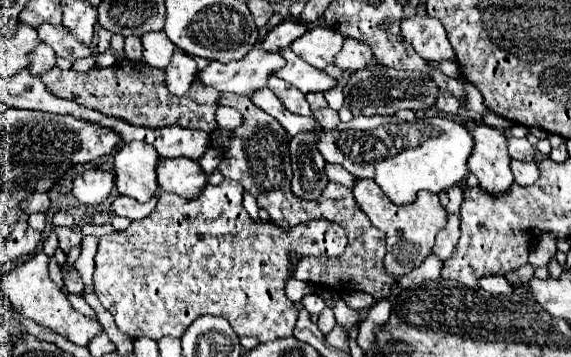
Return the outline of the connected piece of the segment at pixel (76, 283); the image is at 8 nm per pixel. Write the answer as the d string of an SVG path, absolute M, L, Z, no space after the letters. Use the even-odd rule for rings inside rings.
M72 271L70 275L64 275L64 283L66 283L66 291L68 293L76 293L76 295L82 295L82 289L84 289L84 283L78 275L78 271Z

